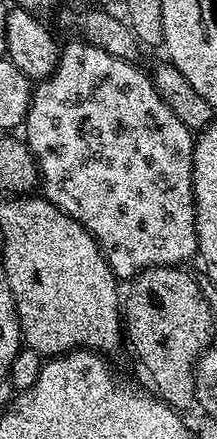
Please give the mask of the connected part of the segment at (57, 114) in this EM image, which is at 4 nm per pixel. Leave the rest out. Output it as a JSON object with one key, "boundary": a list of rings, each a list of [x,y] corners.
{"boundary":[[[73,39],[61,46],[58,55],[58,65],[52,71],[50,77],[37,82],[33,90],[28,115],[24,122],[24,140],[30,147],[30,154],[38,163],[40,174],[40,189],[47,201],[53,203],[57,209],[64,211],[76,223],[80,223],[96,239],[102,253],[106,256],[108,267],[119,279],[133,279],[139,273],[152,267],[181,266],[182,261],[192,258],[198,252],[198,236],[196,235],[196,223],[194,222],[194,143],[195,134],[176,115],[172,115],[172,107],[164,103],[154,86],[149,72],[141,73],[137,64],[130,64],[124,59],[118,59],[99,47],[92,46],[81,39]]]}

